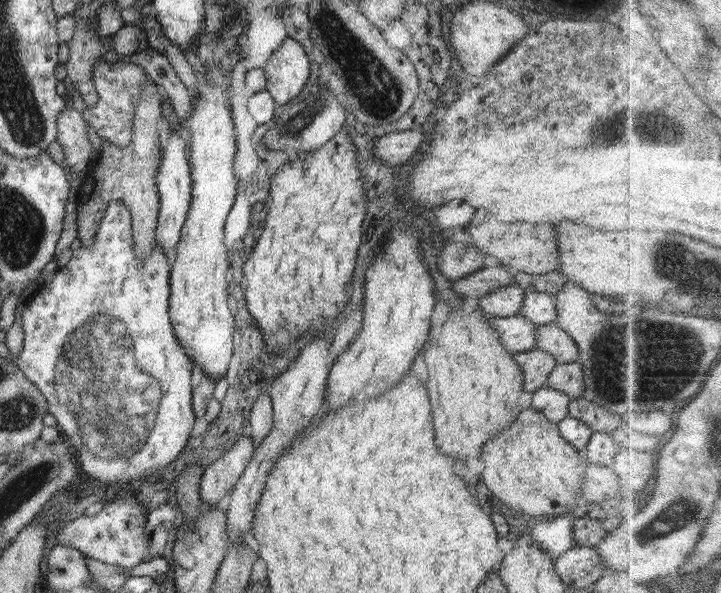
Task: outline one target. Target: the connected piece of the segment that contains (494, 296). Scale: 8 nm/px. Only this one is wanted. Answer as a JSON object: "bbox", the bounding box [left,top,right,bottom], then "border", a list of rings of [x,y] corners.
{"bbox":[479,284,524,317],"border":[[[516,284],[502,286],[490,294],[480,297],[479,305],[490,317],[512,317],[520,315],[524,294],[524,289]]]}

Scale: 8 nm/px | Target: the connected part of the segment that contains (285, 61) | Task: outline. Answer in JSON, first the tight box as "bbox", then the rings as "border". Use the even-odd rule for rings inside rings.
{"bbox":[263,37,311,106],"border":[[[287,37],[272,53],[263,70],[266,91],[283,106],[299,97],[311,73],[304,47],[292,37]]]}

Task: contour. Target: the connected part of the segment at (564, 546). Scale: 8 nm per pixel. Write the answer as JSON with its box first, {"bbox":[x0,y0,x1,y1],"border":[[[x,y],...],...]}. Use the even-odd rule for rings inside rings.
{"bbox":[530,513,575,559],"border":[[[572,513],[556,516],[552,520],[539,520],[531,525],[530,535],[536,544],[546,549],[556,559],[574,547],[572,524],[575,520]]]}

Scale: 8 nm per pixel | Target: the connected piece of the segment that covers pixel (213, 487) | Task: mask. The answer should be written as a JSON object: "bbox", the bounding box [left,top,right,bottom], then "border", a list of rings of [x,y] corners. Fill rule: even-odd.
{"bbox":[199,431,255,507],"border":[[[249,431],[248,436],[241,436],[239,440],[233,442],[233,446],[230,449],[226,449],[216,461],[204,469],[199,484],[199,497],[204,507],[226,503],[228,495],[232,493],[234,485],[238,483],[238,479],[242,477],[244,469],[250,463],[254,449],[255,445]]]}

